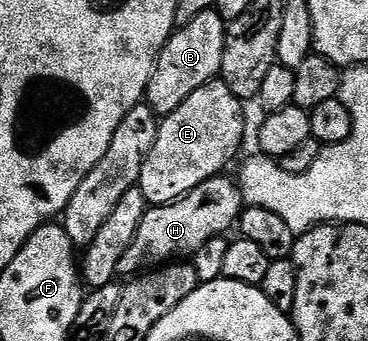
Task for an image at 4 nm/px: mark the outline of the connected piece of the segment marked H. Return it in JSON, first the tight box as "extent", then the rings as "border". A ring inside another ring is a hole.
{"extent":[118,174,244,278],"border":[[[226,174],[214,176],[171,204],[147,207],[140,222],[140,230],[136,230],[136,238],[132,238],[132,246],[128,246],[124,258],[120,258],[118,276],[134,278],[147,270],[171,262],[185,261],[187,258],[193,258],[200,246],[204,246],[204,242],[217,236],[226,236],[229,228],[233,229],[237,225],[244,207],[242,191],[237,183],[228,177]]]}

